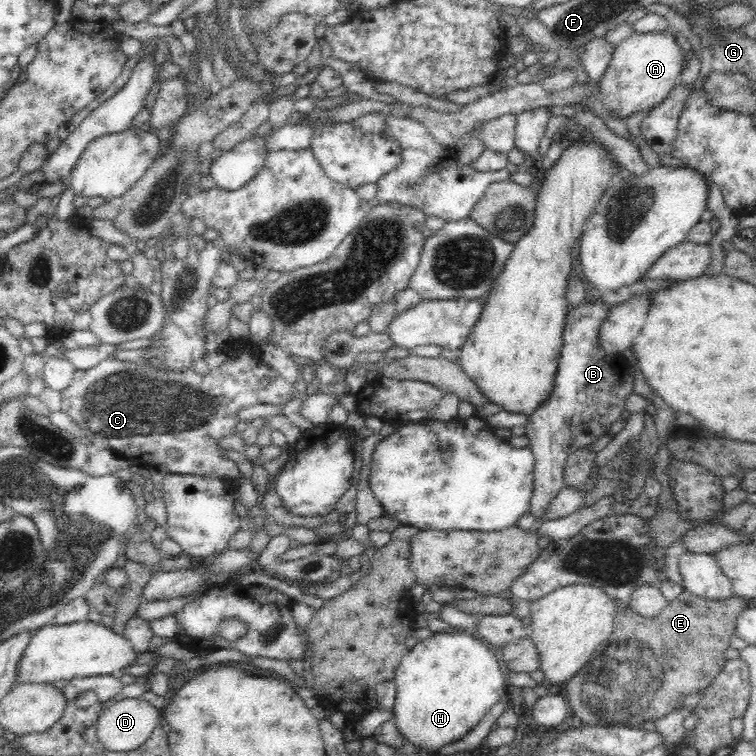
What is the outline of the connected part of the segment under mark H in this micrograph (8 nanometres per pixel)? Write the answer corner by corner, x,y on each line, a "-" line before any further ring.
454,629
456,630
432,633
429,638
416,643
401,659
393,678
397,686
393,723
408,743
422,746
425,753
436,753
438,748
465,736
483,720
484,714
501,700
506,691
504,674
490,646
477,634
468,635
464,633
465,630

